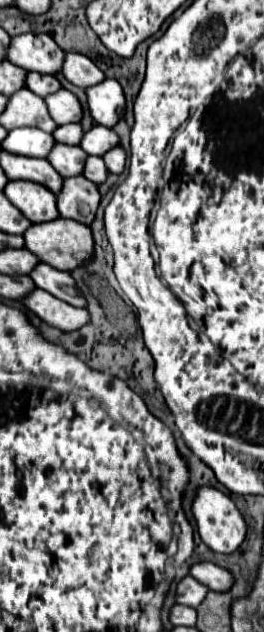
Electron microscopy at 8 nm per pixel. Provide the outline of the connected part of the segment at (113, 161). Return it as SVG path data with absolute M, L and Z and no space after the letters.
M115 147L115 149L111 149L109 153L105 153L103 155L103 159L105 159L105 165L107 165L107 169L111 171L111 173L123 173L123 169L125 169L125 149L123 147Z

